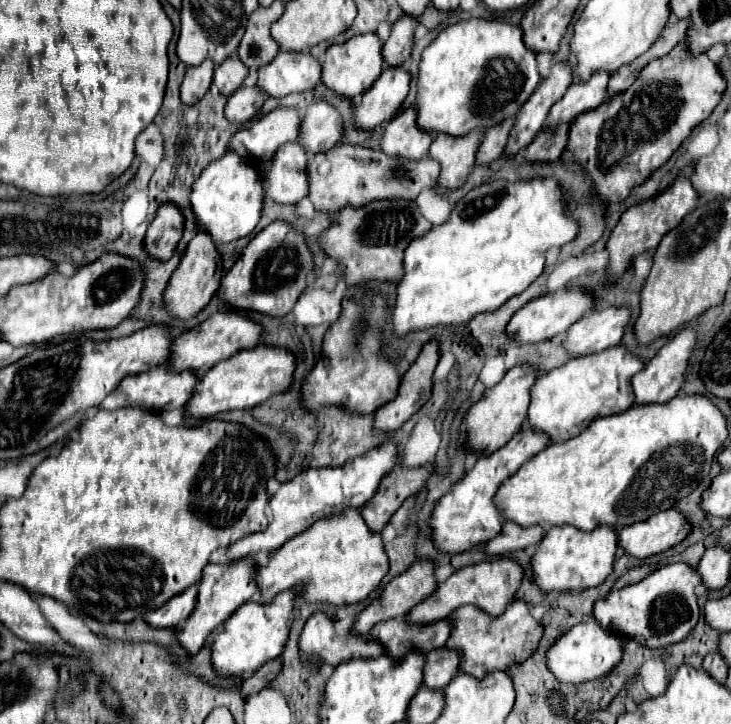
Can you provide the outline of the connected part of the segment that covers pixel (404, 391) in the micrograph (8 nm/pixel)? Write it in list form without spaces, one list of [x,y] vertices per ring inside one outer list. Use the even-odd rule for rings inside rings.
[[[429,340],[419,358],[405,372],[397,396],[381,406],[375,416],[375,428],[395,430],[401,428],[405,420],[409,420],[429,398],[433,388],[433,372],[439,364],[439,342]]]

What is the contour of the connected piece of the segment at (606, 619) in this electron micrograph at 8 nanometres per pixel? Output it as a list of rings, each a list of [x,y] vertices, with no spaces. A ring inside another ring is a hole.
[[[677,562],[651,572],[637,584],[621,590],[613,590],[605,600],[595,604],[593,616],[603,628],[635,638],[639,644],[649,648],[665,648],[681,642],[699,622],[701,610],[697,604],[697,588],[703,588],[703,578],[697,568]]]

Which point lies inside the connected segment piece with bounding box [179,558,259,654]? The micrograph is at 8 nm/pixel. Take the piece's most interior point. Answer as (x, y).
(224, 587)

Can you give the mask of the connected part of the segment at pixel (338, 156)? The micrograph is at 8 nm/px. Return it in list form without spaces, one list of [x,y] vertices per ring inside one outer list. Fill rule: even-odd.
[[[341,144],[327,152],[313,154],[309,158],[309,198],[317,210],[333,212],[345,206],[365,206],[373,200],[415,200],[417,194],[425,188],[435,188],[441,164],[431,156],[421,160],[405,160],[407,172],[403,172],[403,162],[399,158],[385,156],[379,148],[365,148],[353,144]]]

